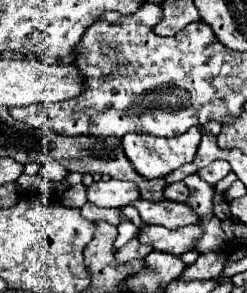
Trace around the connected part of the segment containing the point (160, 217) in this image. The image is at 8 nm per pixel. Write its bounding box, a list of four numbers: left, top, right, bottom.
[130,199,198,229]

